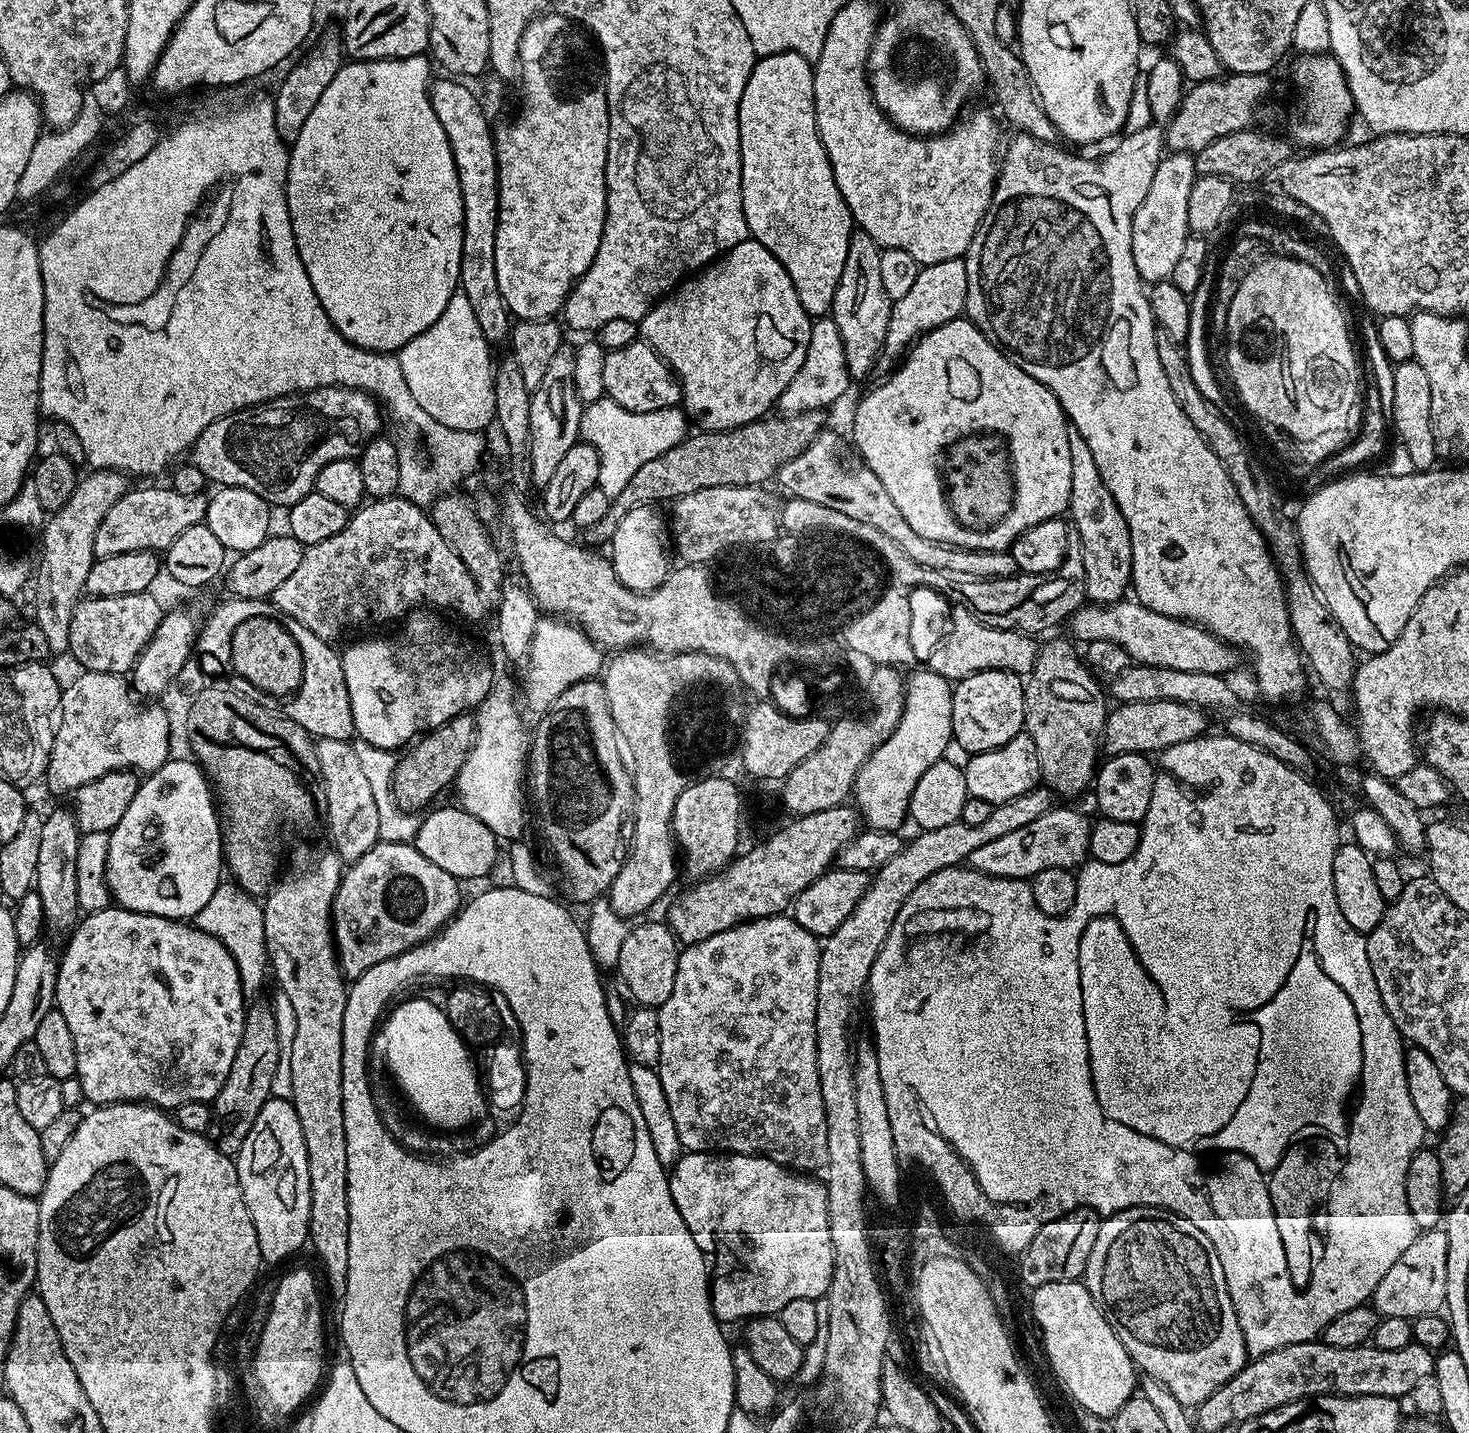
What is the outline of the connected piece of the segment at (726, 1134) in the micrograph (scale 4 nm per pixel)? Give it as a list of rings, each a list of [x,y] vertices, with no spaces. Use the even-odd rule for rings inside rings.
[[[781,914],[779,916],[763,916],[761,920],[750,920],[738,924],[734,928],[714,934],[702,942],[687,945],[679,953],[673,993],[670,994],[670,998],[666,999],[665,1004],[658,1008],[660,1014],[660,1037],[662,1038],[662,1054],[660,1055],[658,1071],[662,1082],[662,1090],[666,1090],[666,1102],[670,1102],[670,1114],[674,1118],[674,1126],[678,1129],[681,1149],[690,1152],[714,1152],[717,1154],[737,1152],[743,1156],[765,1156],[793,1170],[823,1169],[825,1162],[828,1161],[826,1158],[826,1110],[822,1106],[822,1090],[818,1086],[818,1054],[816,1053],[816,1027],[814,1026],[814,1018],[818,1010],[818,962],[820,961],[821,947],[821,941],[814,934],[810,934],[810,930],[798,926],[798,922],[793,920],[791,915]]]

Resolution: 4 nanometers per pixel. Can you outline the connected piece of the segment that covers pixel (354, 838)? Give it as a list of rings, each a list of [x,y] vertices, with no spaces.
[[[338,738],[317,739],[315,745],[318,754],[318,770],[324,783],[323,807],[326,809],[326,820],[328,816],[328,836],[332,839],[329,840],[331,847],[336,849],[341,860],[345,862],[357,860],[362,858],[362,854],[366,854],[366,850],[370,850],[381,841],[378,830],[378,806],[375,805],[374,794],[370,791],[370,781],[366,779],[356,749],[349,741]]]

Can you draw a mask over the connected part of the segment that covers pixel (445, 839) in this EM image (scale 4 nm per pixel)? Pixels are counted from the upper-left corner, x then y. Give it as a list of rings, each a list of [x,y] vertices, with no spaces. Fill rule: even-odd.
[[[454,804],[431,812],[421,819],[419,830],[412,841],[419,853],[456,879],[467,882],[487,877],[500,856],[500,842],[493,831],[468,811]]]

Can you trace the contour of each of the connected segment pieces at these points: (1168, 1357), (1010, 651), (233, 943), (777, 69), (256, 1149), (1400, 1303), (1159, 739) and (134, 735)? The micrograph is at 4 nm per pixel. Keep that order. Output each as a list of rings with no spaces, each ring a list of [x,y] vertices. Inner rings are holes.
[[[1127,1208],[1121,1212],[1115,1212],[1113,1216],[1103,1217],[1100,1221],[1098,1239],[1094,1242],[1094,1250],[1090,1250],[1090,1258],[1086,1262],[1082,1283],[1090,1290],[1092,1301],[1100,1307],[1100,1313],[1104,1315],[1106,1322],[1110,1322],[1114,1334],[1118,1334],[1122,1346],[1126,1346],[1132,1363],[1145,1377],[1157,1380],[1162,1386],[1166,1386],[1166,1390],[1170,1390],[1170,1394],[1174,1394],[1174,1398],[1178,1398],[1178,1402],[1182,1405],[1197,1406],[1206,1402],[1215,1391],[1242,1371],[1249,1359],[1248,1348],[1244,1344],[1244,1334],[1240,1325],[1241,1320],[1236,1316],[1228,1293],[1222,1260],[1218,1258],[1210,1238],[1206,1238],[1206,1234],[1202,1234],[1202,1230],[1198,1230],[1198,1226],[1194,1226],[1194,1222],[1186,1218],[1166,1212],[1163,1208]]]
[[[956,606],[951,609],[951,623],[948,630],[941,643],[930,654],[926,666],[934,674],[942,674],[942,678],[946,678],[949,682],[959,682],[968,676],[973,676],[976,672],[985,672],[986,670],[1028,674],[1035,666],[1038,651],[1037,642],[1032,640],[1035,639],[1027,632],[1015,632],[1009,628],[986,626],[986,622],[978,622],[978,618],[974,618],[974,614],[970,614],[967,608]]]
[[[220,883],[214,890],[210,902],[206,902],[206,906],[202,910],[198,910],[198,914],[194,918],[194,924],[195,927],[201,928],[206,934],[210,934],[223,942],[226,950],[230,950],[234,962],[240,967],[240,981],[245,993],[252,994],[252,992],[258,991],[263,986],[264,979],[267,976],[269,979],[270,965],[268,962],[268,947],[266,946],[266,930],[264,929],[264,909],[235,883]]]
[[[779,52],[773,56],[761,56],[757,59],[754,70],[746,82],[746,90],[742,90],[742,102],[738,110],[740,123],[740,181],[742,182],[742,210],[746,214],[746,222],[751,239],[757,240],[790,274],[794,282],[794,290],[798,294],[798,302],[802,302],[802,310],[806,310],[809,317],[824,318],[831,313],[834,294],[838,290],[838,282],[842,278],[842,266],[846,266],[846,250],[850,250],[850,238],[854,231],[852,211],[846,206],[842,194],[838,190],[838,182],[834,182],[834,174],[830,166],[830,158],[822,146],[822,138],[818,134],[816,125],[816,107],[814,106],[814,74],[813,61],[802,58],[797,52]]]
[[[270,1098],[258,1110],[242,1150],[234,1158],[242,1198],[250,1210],[254,1230],[258,1234],[258,1246],[261,1257],[272,1264],[292,1256],[300,1247],[309,1243],[308,1227],[310,1226],[310,1166],[306,1158],[306,1138],[302,1138],[302,1122],[294,1110],[291,1099]]]
[[[1440,1228],[1421,1231],[1417,1238],[1394,1262],[1372,1292],[1371,1305],[1381,1317],[1413,1320],[1426,1314],[1438,1314],[1447,1303],[1446,1258],[1449,1256],[1448,1233]]]
[[[1151,700],[1133,704],[1117,703],[1115,707],[1107,713],[1102,737],[1102,748],[1108,756],[1131,752],[1159,754],[1165,748],[1193,740],[1206,732],[1205,709],[1196,708],[1193,704],[1183,704],[1178,700]]]
[[[81,671],[80,677],[60,693],[60,711],[56,724],[54,746],[50,750],[50,762],[46,773],[48,788],[54,795],[63,792],[75,793],[86,782],[102,778],[102,774],[133,771],[137,774],[156,772],[170,759],[168,752],[168,716],[152,702],[149,708],[143,708],[129,681],[123,675],[115,676],[109,672]]]

